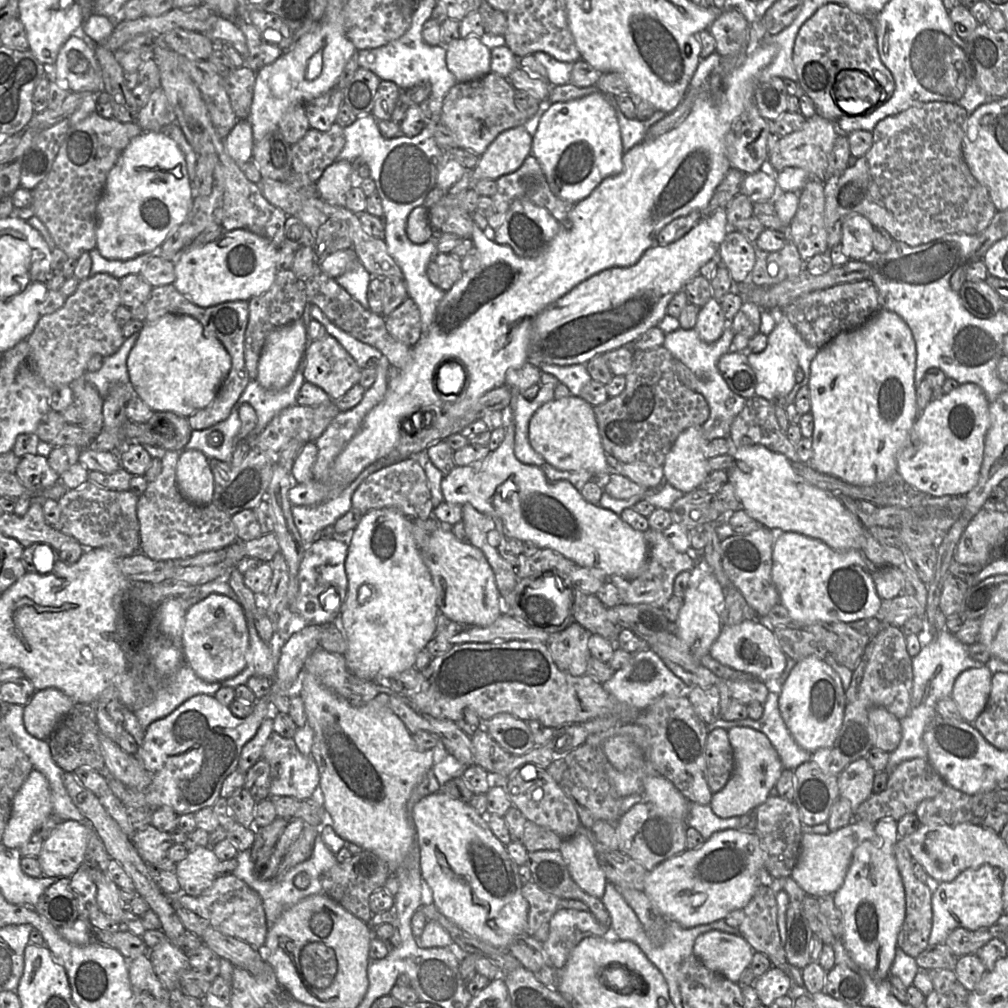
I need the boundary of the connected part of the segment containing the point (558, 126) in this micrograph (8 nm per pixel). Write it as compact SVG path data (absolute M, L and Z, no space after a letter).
M601 91L544 107L532 139L531 154L540 163L553 194L570 204L588 197L605 179L623 169L623 144L616 109Z

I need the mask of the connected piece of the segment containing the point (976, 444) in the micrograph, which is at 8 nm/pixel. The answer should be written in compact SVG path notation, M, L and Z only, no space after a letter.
M975 383L960 384L948 394L933 398L917 416L898 455L898 473L907 484L934 497L966 495L977 484L989 426L989 401L983 390Z

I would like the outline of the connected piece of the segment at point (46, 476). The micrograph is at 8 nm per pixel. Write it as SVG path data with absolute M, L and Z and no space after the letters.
M26 454L14 472L22 485L31 493L39 493L60 481L60 475L49 465L47 456Z

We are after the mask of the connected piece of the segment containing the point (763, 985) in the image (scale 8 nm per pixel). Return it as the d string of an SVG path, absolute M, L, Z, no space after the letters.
M771 966L762 976L756 978L752 986L757 991L759 999L768 1007L777 998L790 994L795 998L797 995L807 994L805 989L800 990L792 982L791 977L782 969Z

